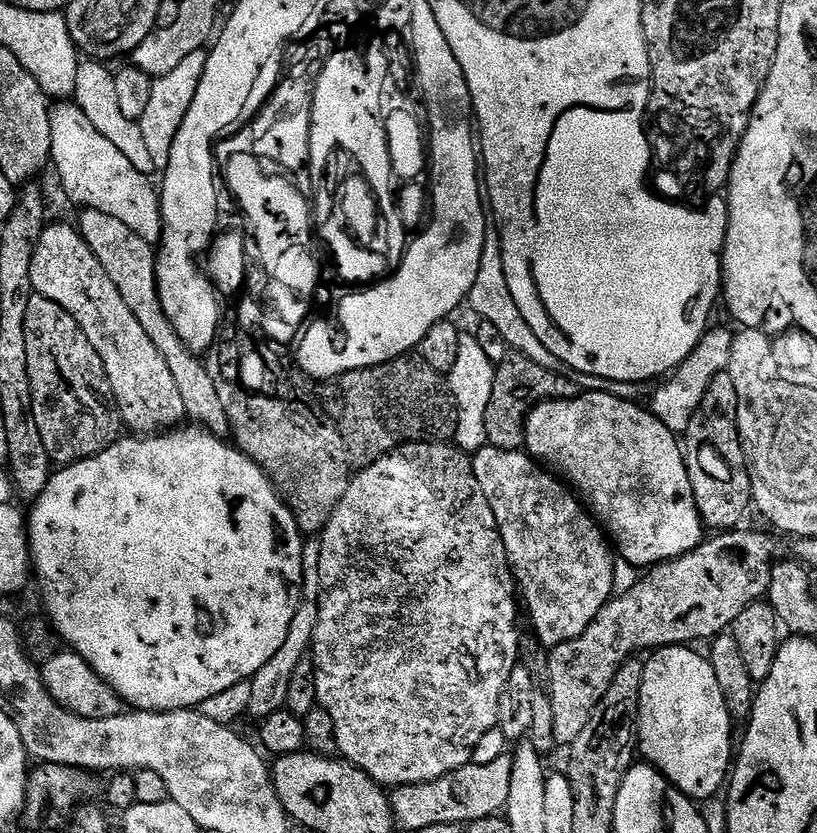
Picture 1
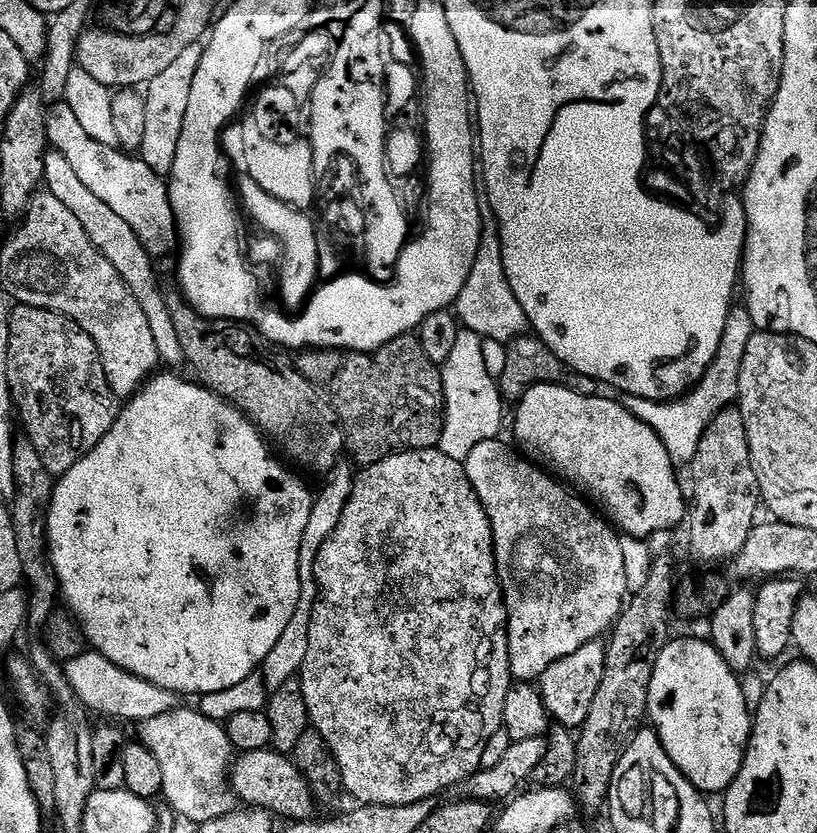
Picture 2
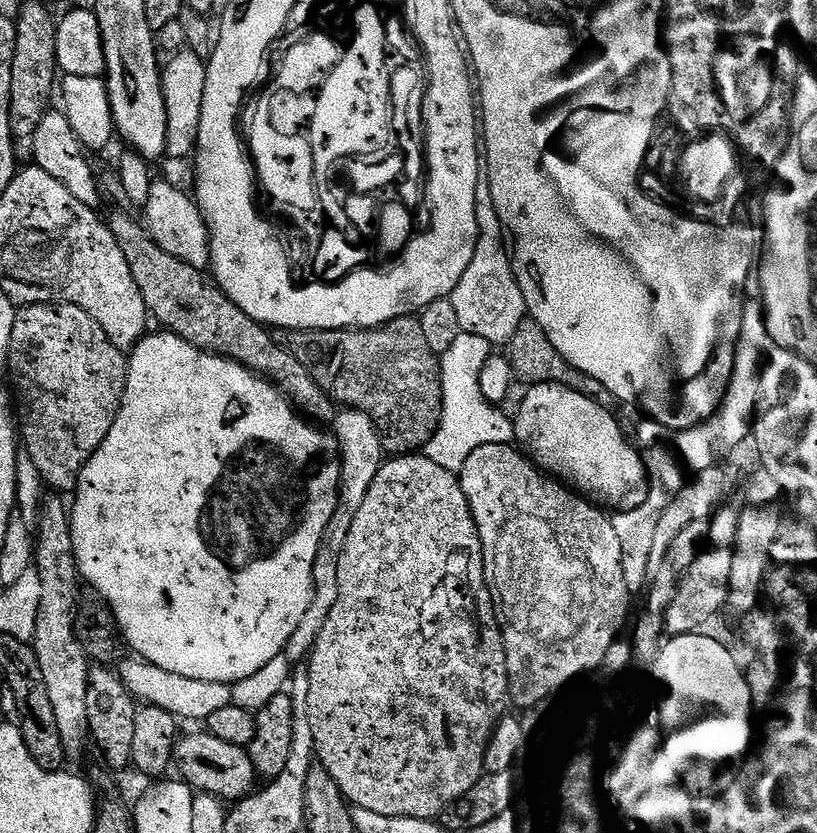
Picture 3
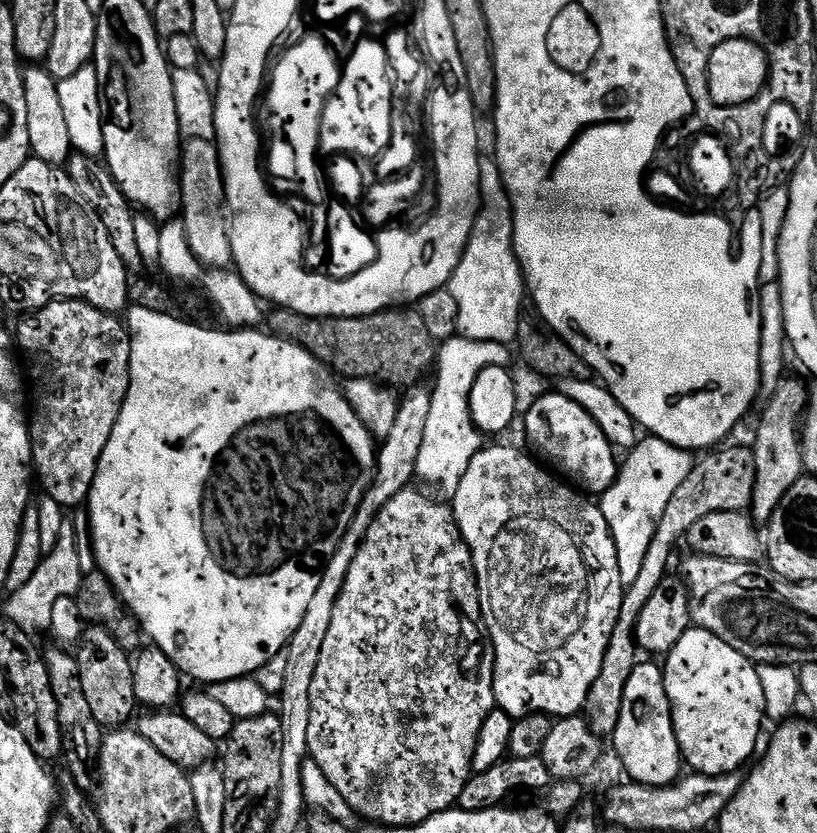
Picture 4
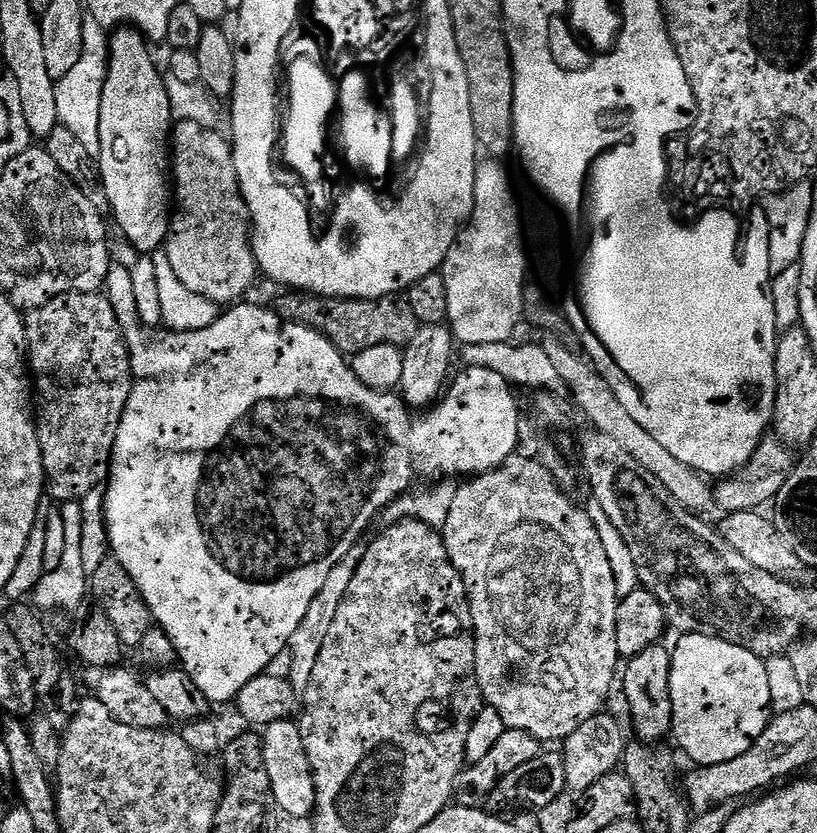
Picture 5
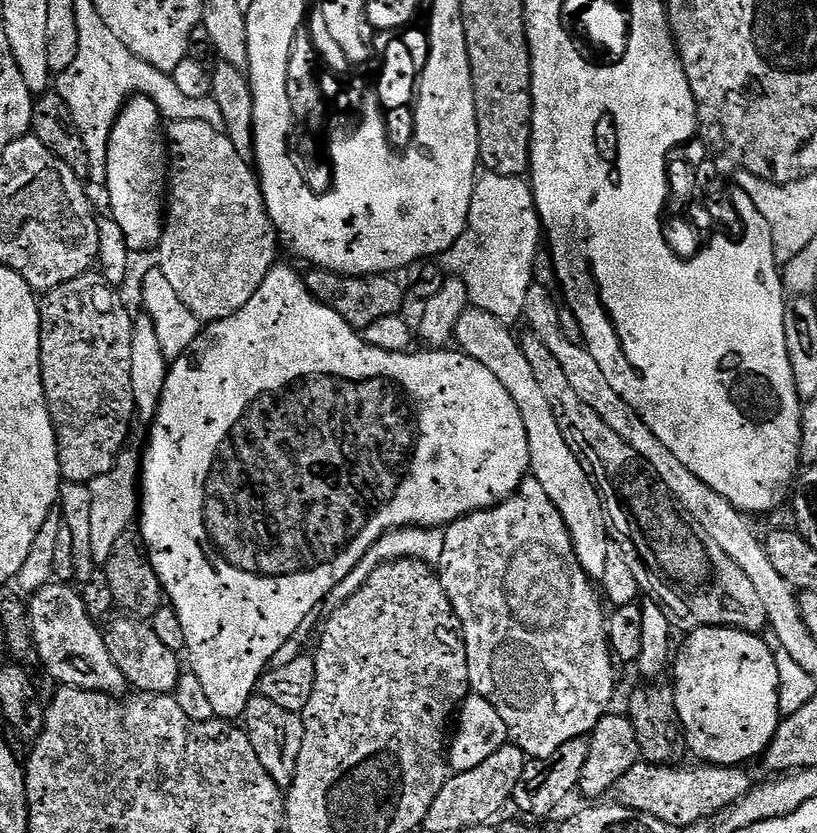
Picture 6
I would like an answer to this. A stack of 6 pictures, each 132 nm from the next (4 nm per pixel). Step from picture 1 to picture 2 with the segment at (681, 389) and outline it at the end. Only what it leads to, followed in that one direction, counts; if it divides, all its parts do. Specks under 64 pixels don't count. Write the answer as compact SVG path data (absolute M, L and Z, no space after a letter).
M733 306L728 309L726 330L722 334L722 342L718 346L718 354L714 362L706 370L706 374L696 383L695 388L685 392L674 400L647 400L637 396L624 396L622 403L642 422L658 434L666 446L672 463L677 466L691 465L694 454L698 450L698 442L702 442L702 434L706 434L706 426L724 408L731 408L740 399L738 378L742 374L742 354L746 354L746 342L758 331L750 318L747 307Z

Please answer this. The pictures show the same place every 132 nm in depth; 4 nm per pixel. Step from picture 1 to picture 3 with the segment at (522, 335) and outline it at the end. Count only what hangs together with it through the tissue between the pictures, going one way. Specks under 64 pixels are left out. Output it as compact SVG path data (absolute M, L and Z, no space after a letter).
M481 170L478 174L474 202L478 218L478 246L474 246L474 258L470 258L470 266L466 266L466 274L462 274L450 299L458 313L461 332L478 334L478 338L486 338L486 342L493 346L507 346L514 338L514 330L518 330L525 320L526 309L522 290L512 273L504 227L498 218L498 210L494 210L494 194L490 194L487 171Z

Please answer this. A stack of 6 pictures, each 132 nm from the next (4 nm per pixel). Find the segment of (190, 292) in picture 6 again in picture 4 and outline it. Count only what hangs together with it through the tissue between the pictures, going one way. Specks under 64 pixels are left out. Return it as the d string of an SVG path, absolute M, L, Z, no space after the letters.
M184 140L180 149L178 175L180 212L190 250L202 265L227 269L232 264L232 243L228 237L230 220L226 215L219 148L211 140Z

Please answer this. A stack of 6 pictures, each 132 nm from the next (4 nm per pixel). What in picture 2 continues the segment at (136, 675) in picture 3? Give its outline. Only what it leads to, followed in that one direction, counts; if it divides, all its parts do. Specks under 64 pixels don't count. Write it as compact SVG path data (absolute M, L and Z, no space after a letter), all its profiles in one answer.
M86 650L78 658L67 661L63 669L77 700L92 714L102 712L106 716L117 716L120 720L129 720L133 726L139 726L150 718L158 718L158 714L171 712L178 704L175 692L135 676L95 650Z

